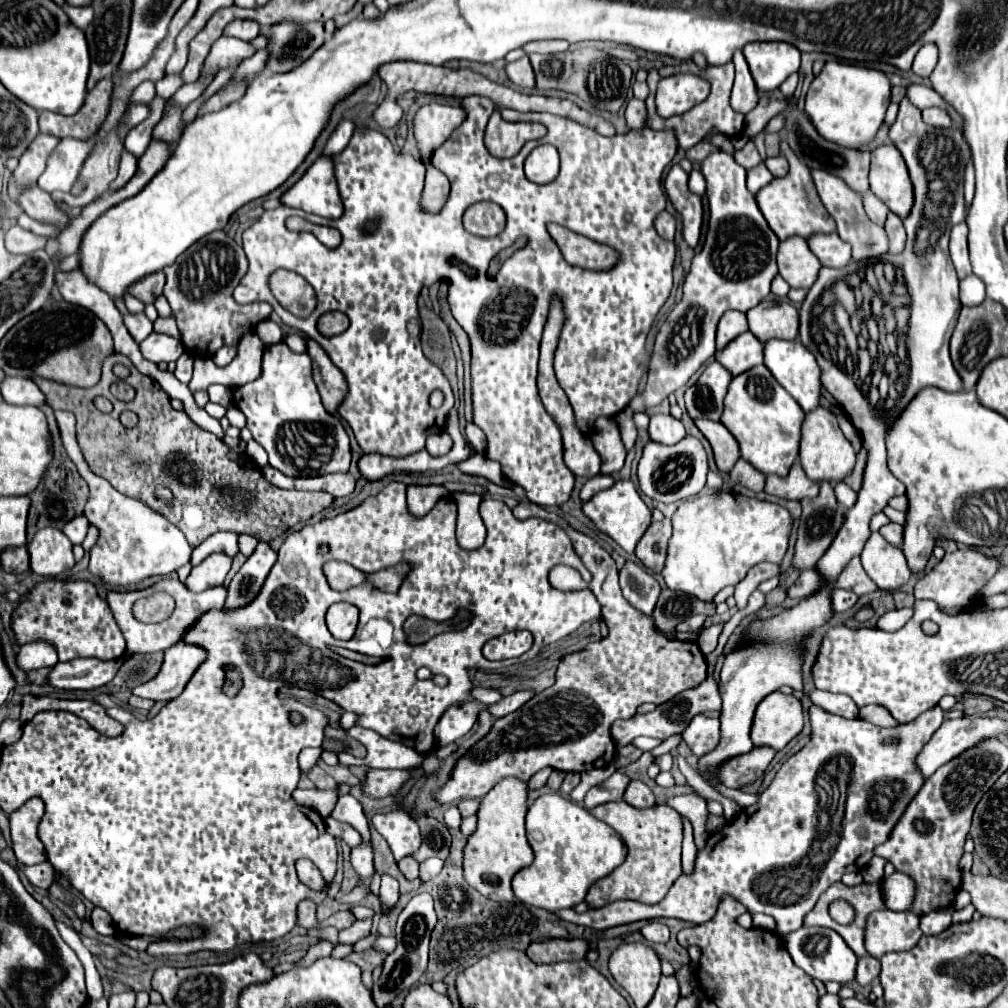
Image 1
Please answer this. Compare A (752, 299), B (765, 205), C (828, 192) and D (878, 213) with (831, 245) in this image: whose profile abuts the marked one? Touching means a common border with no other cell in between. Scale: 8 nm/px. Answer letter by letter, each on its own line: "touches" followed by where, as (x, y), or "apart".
A: apart
B: touches (821, 233)
C: touches (847, 243)
D: apart

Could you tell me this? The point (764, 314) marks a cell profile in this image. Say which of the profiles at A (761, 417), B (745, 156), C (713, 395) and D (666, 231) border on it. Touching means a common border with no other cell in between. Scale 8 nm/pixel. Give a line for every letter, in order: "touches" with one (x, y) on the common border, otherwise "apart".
A: apart
B: apart
C: apart
D: apart

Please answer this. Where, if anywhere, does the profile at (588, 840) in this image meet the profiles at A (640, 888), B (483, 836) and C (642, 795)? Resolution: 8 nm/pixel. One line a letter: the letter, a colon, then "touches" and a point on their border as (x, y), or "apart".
A: touches (623, 843)
B: touches (531, 849)
C: apart

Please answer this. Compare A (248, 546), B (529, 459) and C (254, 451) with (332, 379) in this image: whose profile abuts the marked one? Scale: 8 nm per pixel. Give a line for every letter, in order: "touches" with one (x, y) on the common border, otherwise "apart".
A: apart
B: touches (336, 366)
C: apart

